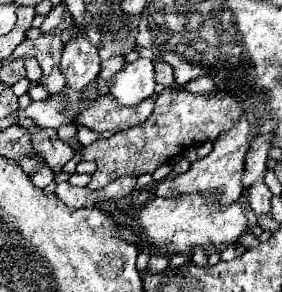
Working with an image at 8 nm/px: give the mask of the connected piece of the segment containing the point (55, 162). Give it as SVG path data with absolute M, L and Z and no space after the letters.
M27 118L21 120L19 126L27 128L33 134L33 146L35 146L37 152L43 154L47 166L55 174L63 172L63 166L73 158L75 150L69 144L65 144L63 140L59 140L57 130L53 130L53 128L41 128L33 120L27 120Z

